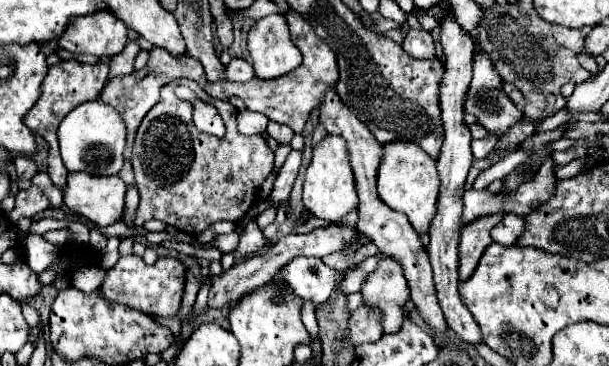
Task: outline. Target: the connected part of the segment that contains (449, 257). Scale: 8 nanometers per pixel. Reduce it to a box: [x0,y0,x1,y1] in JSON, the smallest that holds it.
[429,19,481,345]

